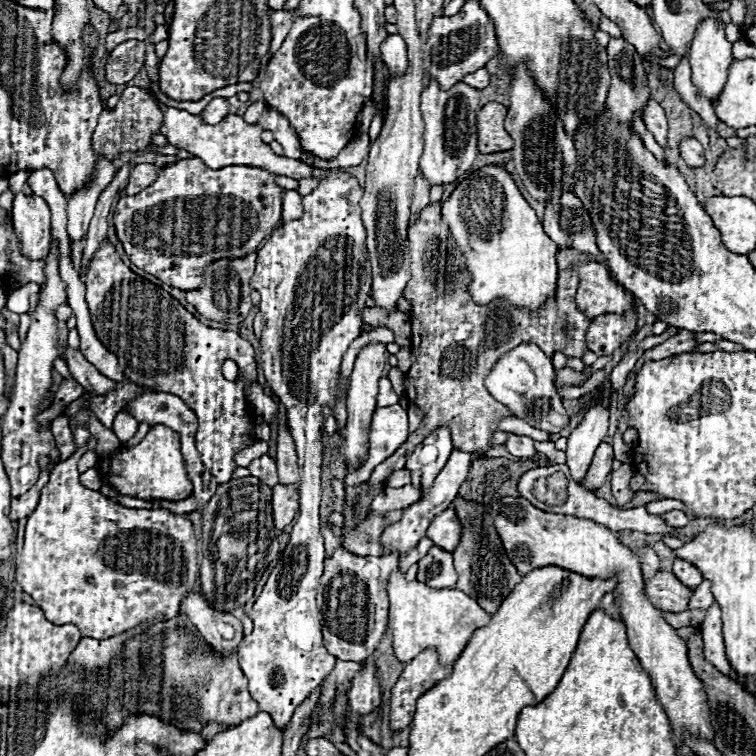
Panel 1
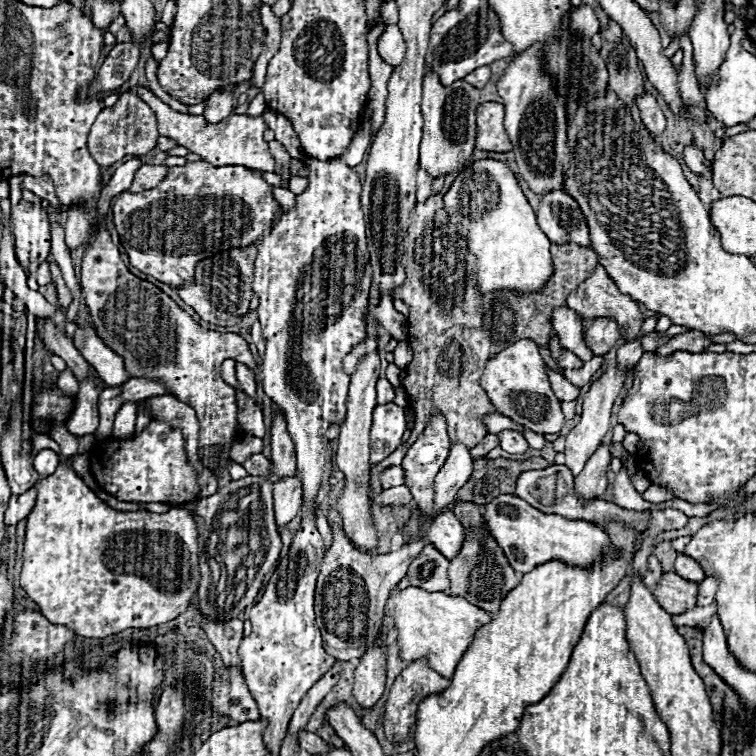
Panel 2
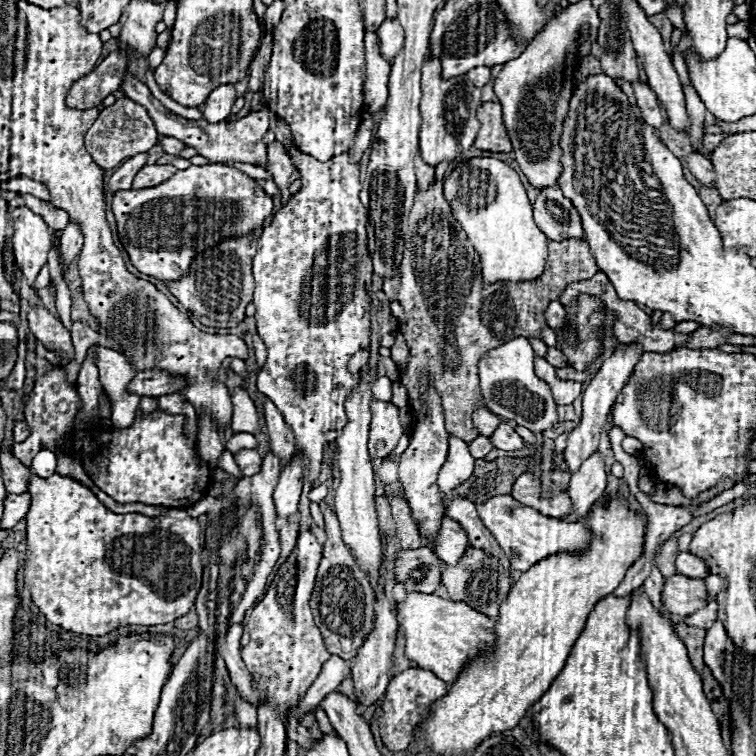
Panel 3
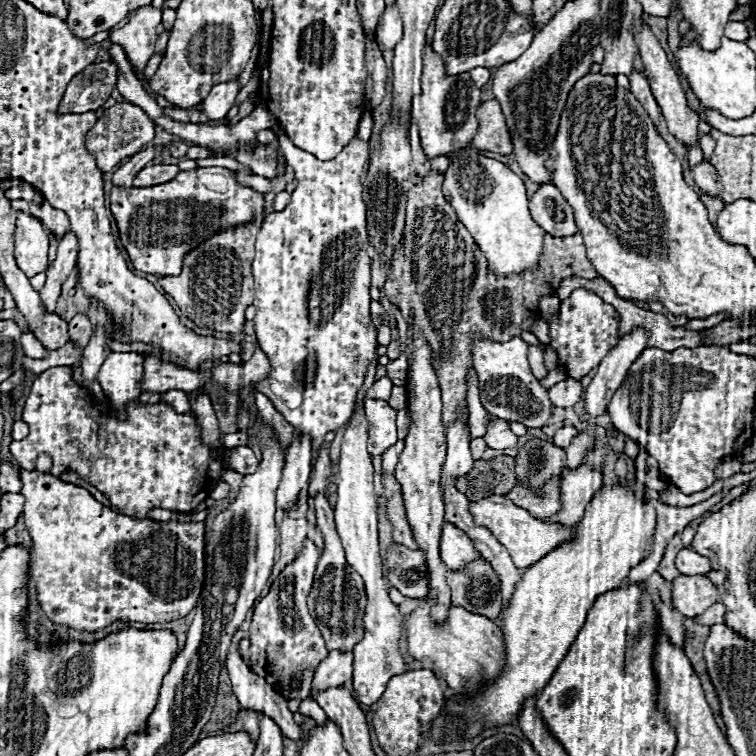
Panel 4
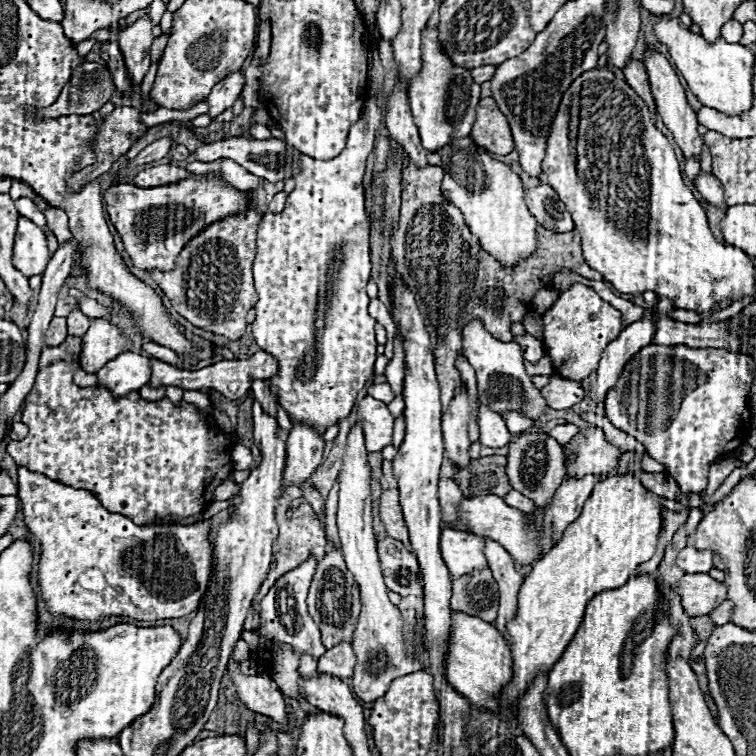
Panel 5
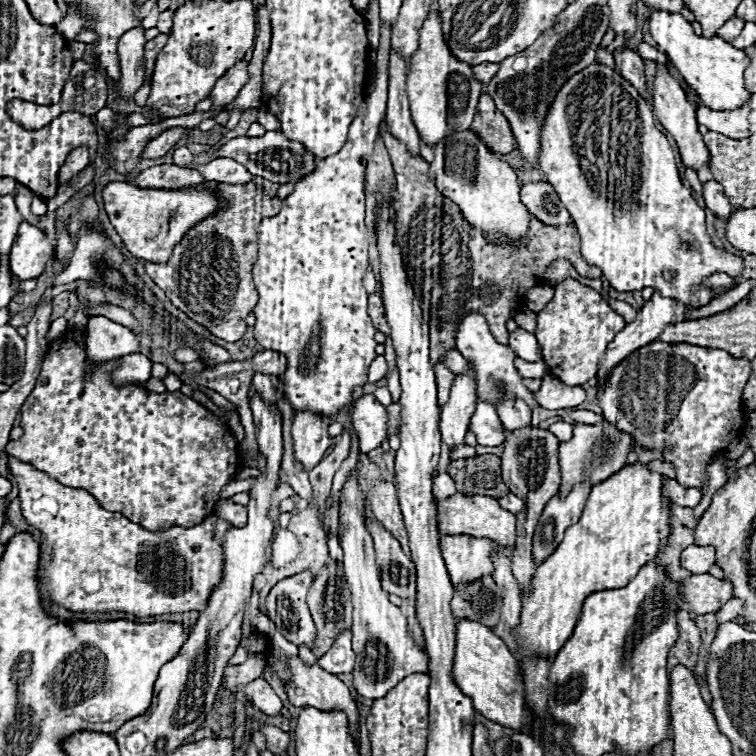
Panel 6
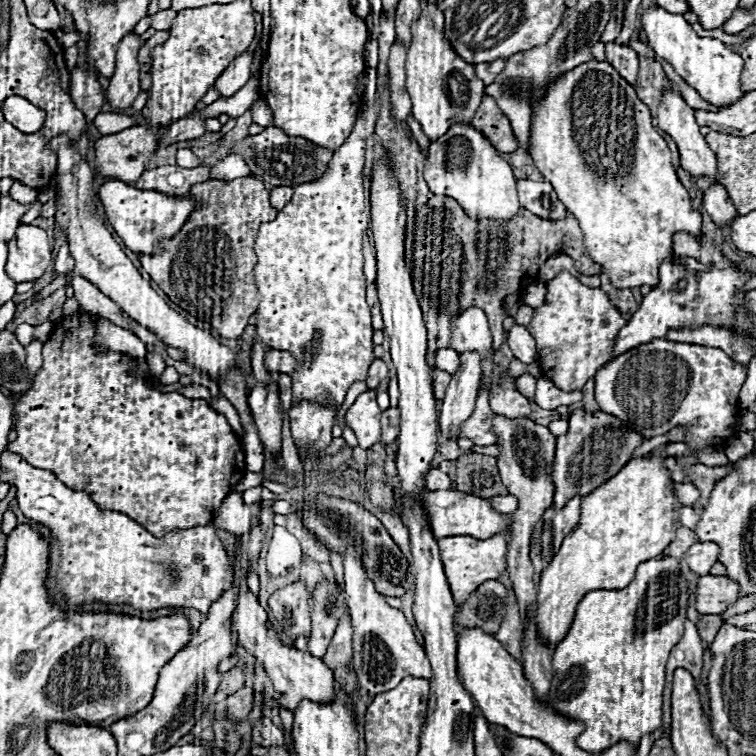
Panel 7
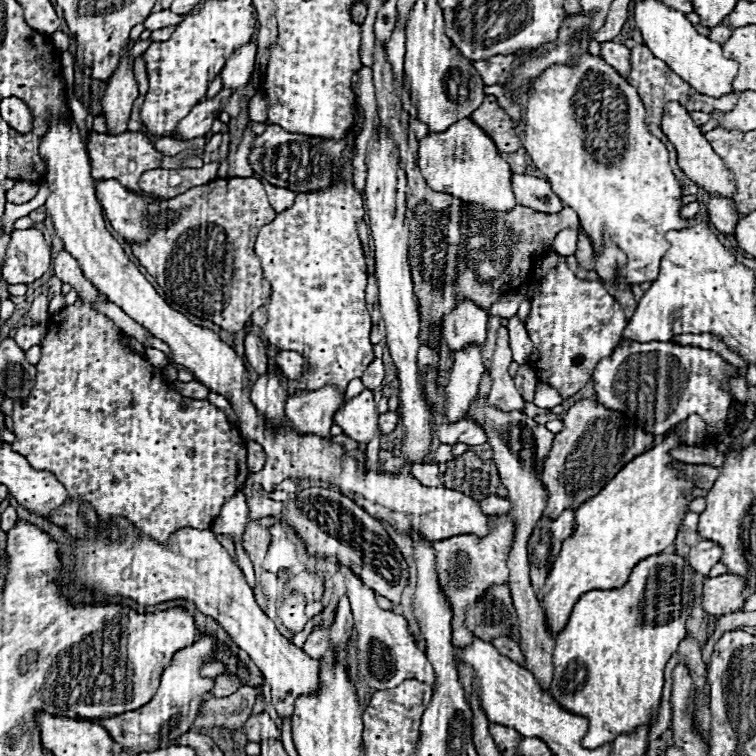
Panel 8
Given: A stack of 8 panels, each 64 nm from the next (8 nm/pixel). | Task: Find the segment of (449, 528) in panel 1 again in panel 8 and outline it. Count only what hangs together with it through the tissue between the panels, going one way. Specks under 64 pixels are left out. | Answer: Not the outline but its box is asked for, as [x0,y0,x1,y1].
[434,514,514,650]

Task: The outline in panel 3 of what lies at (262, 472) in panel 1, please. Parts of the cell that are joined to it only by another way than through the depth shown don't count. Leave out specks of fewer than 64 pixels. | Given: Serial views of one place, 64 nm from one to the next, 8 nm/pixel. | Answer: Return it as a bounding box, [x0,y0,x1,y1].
[234,450,262,476]

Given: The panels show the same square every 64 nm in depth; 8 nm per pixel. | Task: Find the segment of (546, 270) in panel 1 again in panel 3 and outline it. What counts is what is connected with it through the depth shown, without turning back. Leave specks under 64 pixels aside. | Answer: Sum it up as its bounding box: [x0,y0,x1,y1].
[444,156,546,282]

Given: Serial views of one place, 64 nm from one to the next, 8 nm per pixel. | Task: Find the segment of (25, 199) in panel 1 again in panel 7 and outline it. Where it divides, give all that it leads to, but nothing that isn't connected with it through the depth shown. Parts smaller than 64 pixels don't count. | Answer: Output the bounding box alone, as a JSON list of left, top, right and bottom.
[6,226,52,282]

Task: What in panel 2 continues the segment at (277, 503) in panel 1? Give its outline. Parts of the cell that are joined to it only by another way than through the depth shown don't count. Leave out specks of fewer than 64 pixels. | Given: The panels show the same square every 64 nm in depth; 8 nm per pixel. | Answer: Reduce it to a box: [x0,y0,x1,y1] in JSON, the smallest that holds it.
[274,472,302,526]

